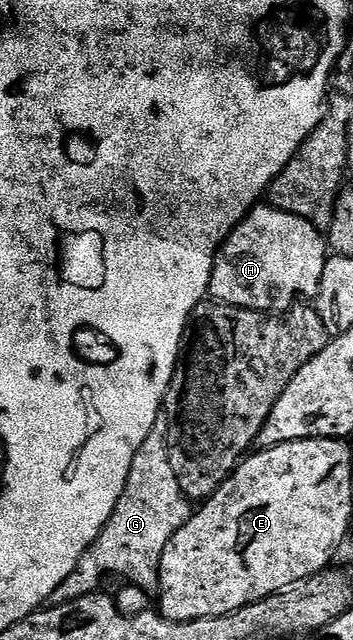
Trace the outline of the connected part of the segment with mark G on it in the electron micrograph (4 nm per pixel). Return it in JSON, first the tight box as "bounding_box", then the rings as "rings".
{"bounding_box":[50,414,193,607],"rings":[[[159,414],[149,437],[145,437],[145,445],[137,449],[133,457],[133,465],[129,469],[129,477],[125,481],[125,489],[109,517],[109,521],[101,529],[101,533],[95,539],[95,543],[77,561],[77,569],[65,577],[65,581],[51,595],[50,602],[56,607],[65,605],[71,599],[80,599],[86,595],[94,595],[100,590],[99,582],[111,575],[124,575],[126,582],[133,586],[140,587],[148,593],[158,592],[159,570],[161,569],[161,557],[165,545],[188,521],[193,514],[192,504],[186,495],[183,494],[181,485],[177,485],[177,473],[173,469],[173,461],[169,461],[169,449],[167,448],[167,434],[169,425],[166,414]]]}

